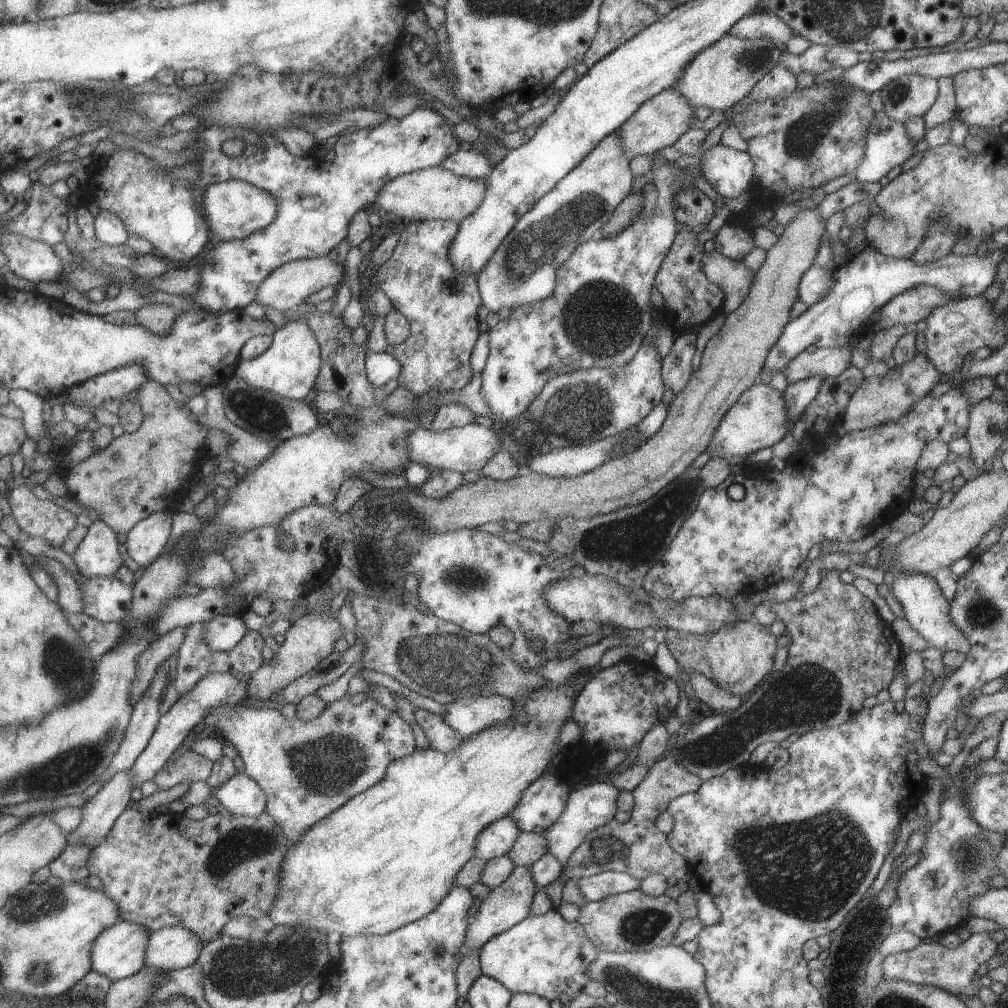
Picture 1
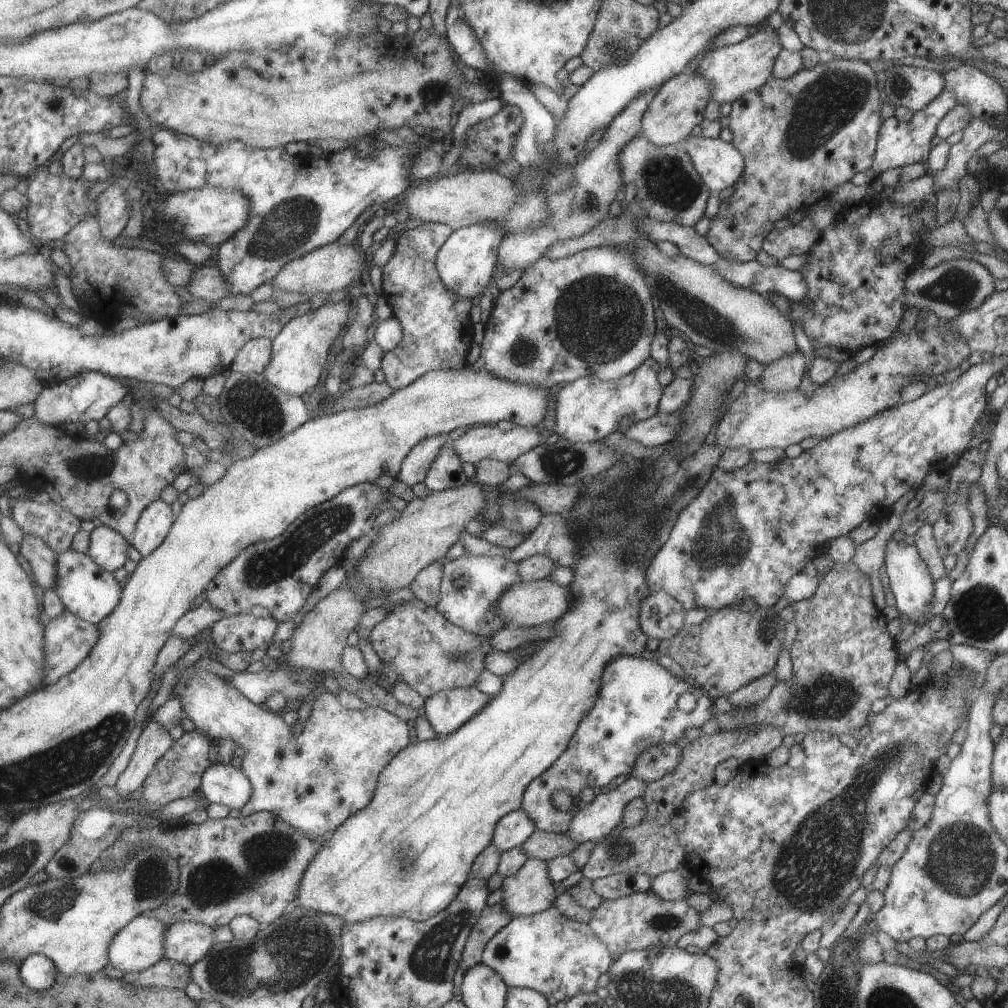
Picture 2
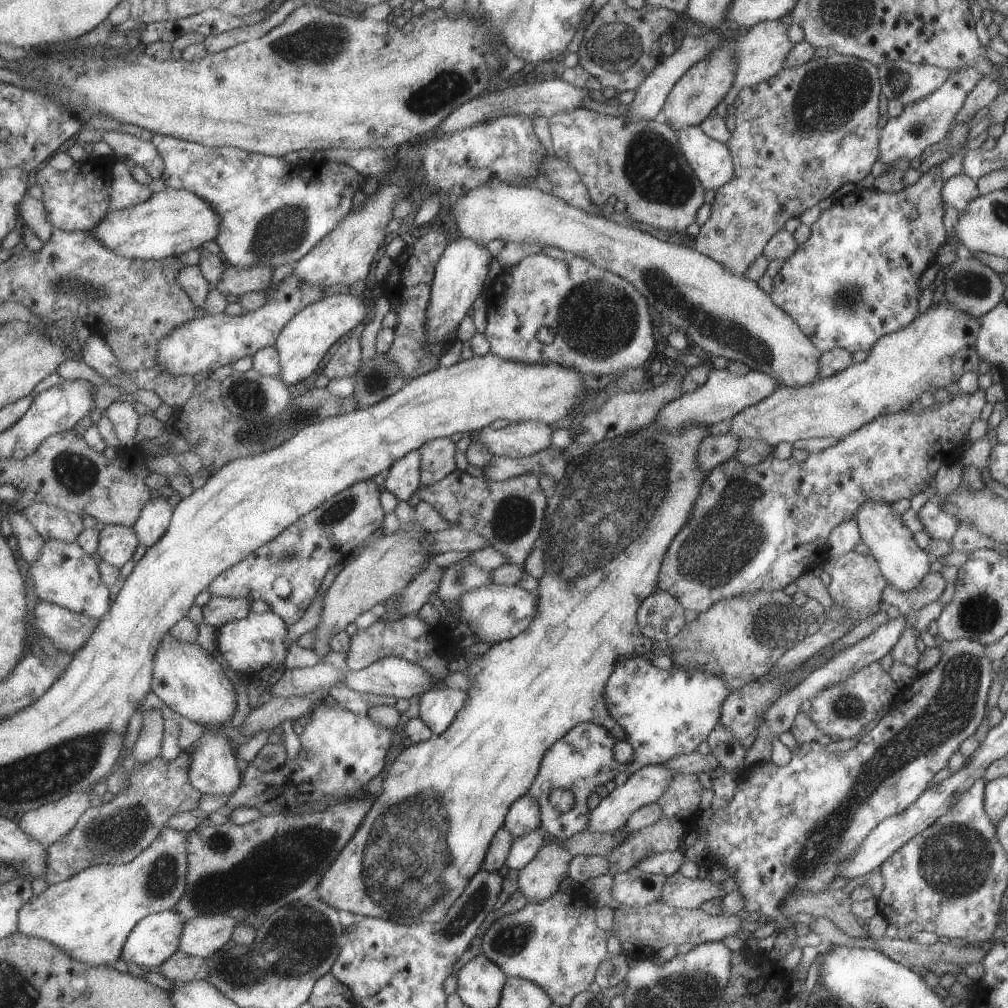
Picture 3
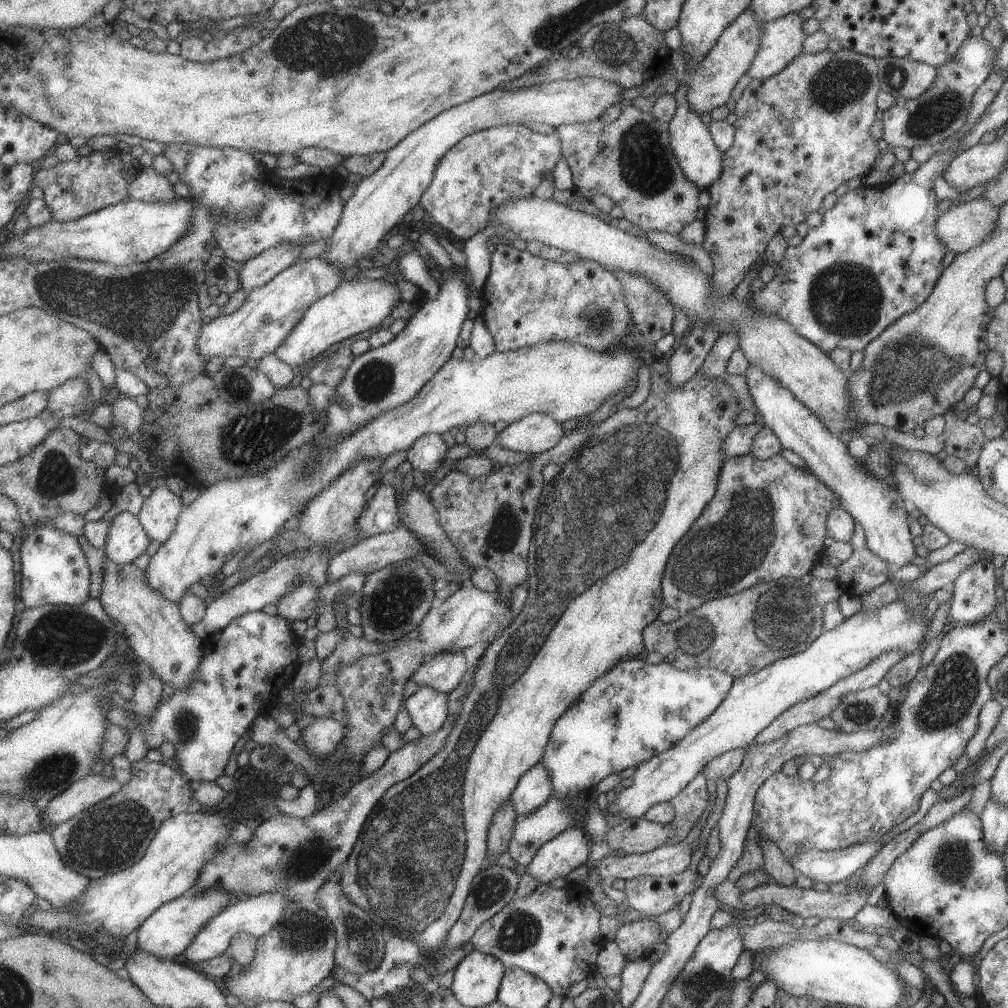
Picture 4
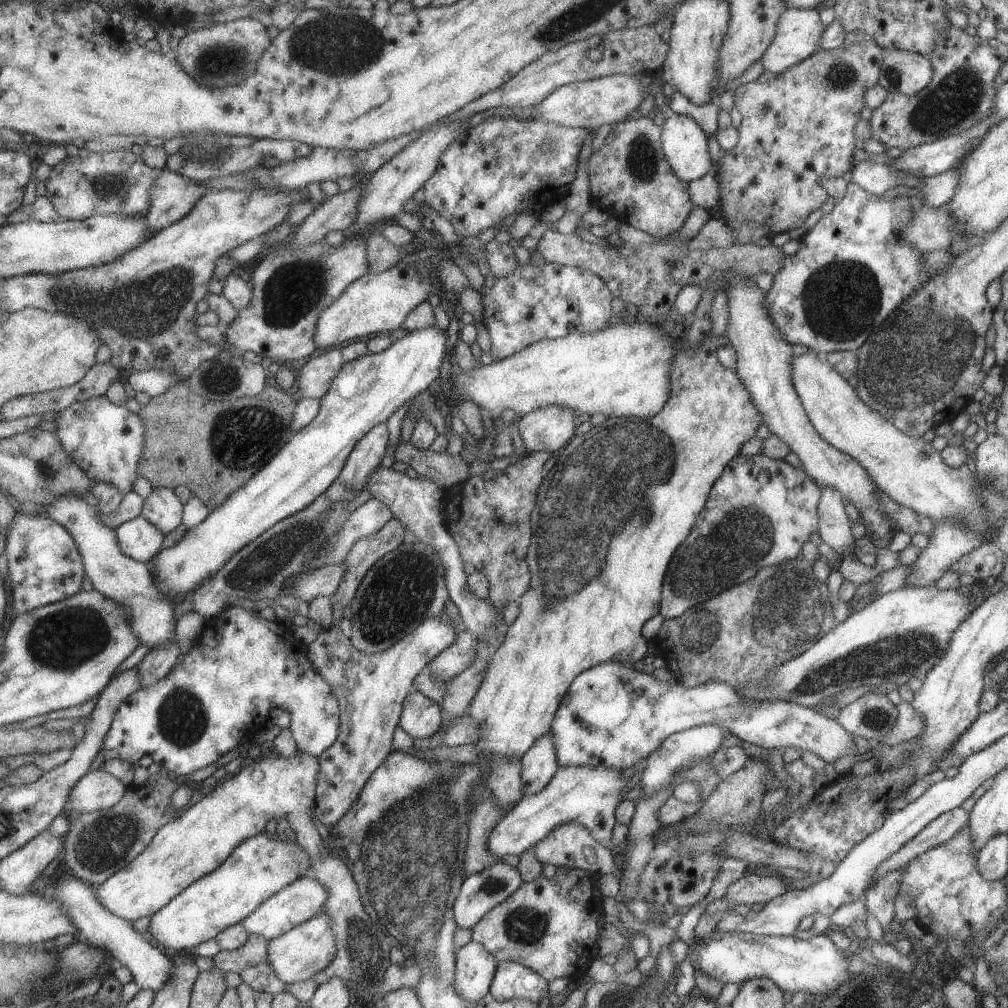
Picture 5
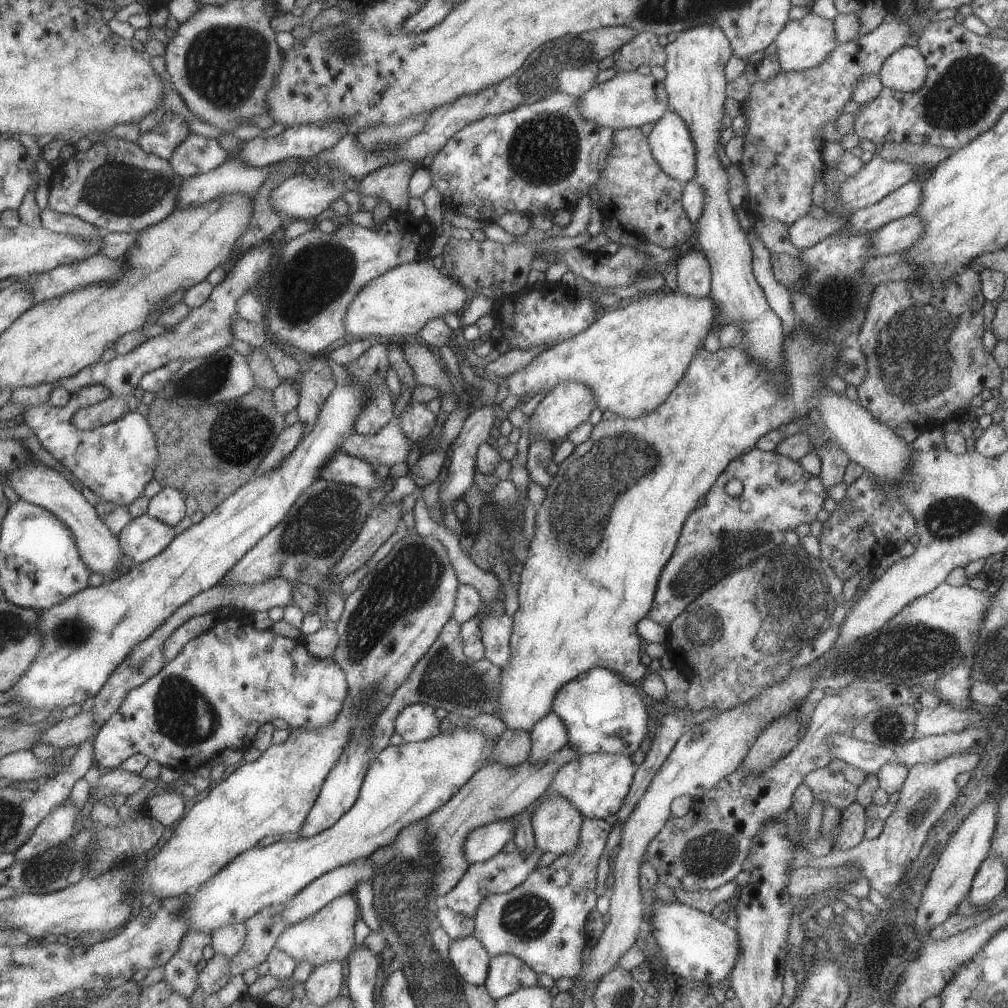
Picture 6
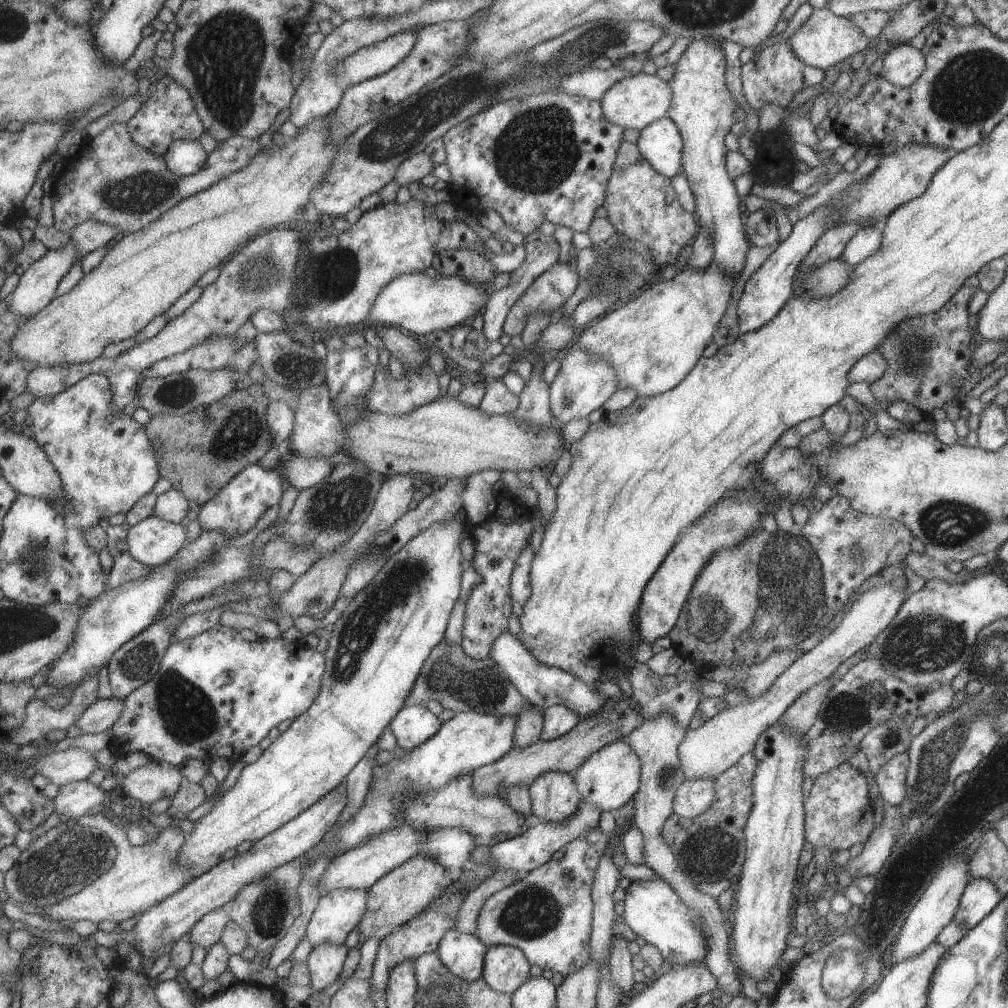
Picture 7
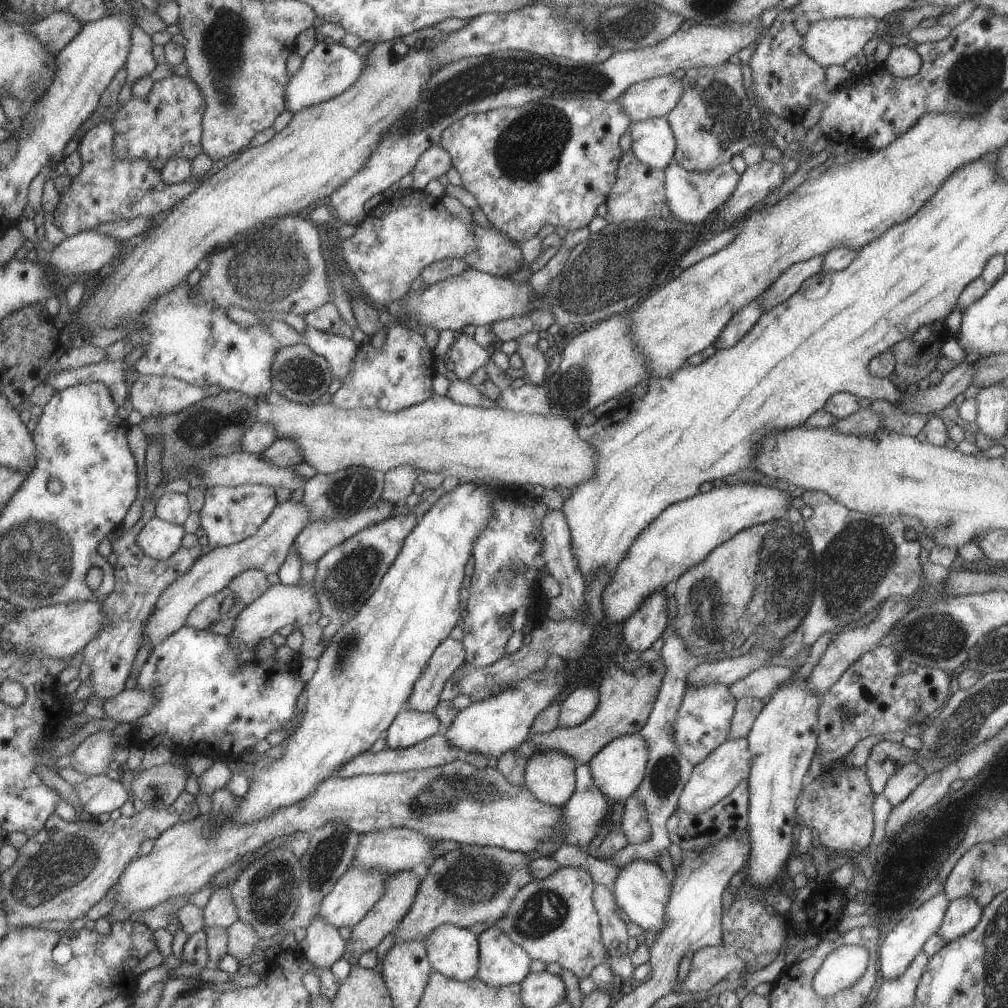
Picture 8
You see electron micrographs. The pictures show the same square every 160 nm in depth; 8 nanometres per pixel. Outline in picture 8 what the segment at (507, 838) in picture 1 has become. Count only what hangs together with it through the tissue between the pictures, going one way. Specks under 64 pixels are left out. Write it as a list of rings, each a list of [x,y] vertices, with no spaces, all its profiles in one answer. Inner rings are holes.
[[[577,686],[570,691],[560,704],[557,727],[576,727],[585,722],[597,708],[598,688]]]

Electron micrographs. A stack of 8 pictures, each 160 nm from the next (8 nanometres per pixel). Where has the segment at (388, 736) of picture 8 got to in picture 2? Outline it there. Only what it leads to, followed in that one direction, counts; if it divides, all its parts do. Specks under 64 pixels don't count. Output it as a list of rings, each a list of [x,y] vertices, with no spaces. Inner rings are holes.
[[[474,686],[445,689],[424,699],[421,713],[437,736],[445,736],[460,727],[489,698]]]

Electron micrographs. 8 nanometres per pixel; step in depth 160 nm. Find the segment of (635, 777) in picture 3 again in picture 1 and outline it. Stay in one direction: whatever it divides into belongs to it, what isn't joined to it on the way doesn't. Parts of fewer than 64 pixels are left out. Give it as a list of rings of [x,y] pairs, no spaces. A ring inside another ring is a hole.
[[[593,783],[577,791],[571,791],[565,801],[565,808],[543,836],[547,841],[547,850],[562,866],[568,862],[570,854],[583,839],[596,828],[607,824],[616,812],[616,798],[621,791],[613,783]]]

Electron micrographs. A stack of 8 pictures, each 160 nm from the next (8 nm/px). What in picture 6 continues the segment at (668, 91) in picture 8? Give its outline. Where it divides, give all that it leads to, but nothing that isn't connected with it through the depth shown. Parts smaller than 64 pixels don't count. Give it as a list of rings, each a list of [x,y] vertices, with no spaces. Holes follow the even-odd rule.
[[[618,72],[605,82],[594,84],[578,98],[581,114],[597,126],[613,130],[636,128],[642,124],[655,122],[668,109],[668,98],[664,84],[655,80],[652,75],[639,72]]]

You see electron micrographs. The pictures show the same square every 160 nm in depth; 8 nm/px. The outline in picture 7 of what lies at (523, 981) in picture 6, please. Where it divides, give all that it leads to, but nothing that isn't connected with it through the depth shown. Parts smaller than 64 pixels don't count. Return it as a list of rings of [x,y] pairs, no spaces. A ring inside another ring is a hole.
[[[493,945],[486,947],[480,978],[494,991],[511,994],[530,977],[529,967],[517,947]]]

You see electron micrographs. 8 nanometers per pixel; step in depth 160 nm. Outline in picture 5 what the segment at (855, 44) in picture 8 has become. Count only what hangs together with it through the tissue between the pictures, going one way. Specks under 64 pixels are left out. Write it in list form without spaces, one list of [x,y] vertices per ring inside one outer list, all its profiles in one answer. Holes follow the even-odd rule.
[[[787,7],[781,13],[777,19],[775,36],[760,58],[765,71],[783,72],[820,49],[821,35],[826,26],[821,22],[818,11],[818,9]]]

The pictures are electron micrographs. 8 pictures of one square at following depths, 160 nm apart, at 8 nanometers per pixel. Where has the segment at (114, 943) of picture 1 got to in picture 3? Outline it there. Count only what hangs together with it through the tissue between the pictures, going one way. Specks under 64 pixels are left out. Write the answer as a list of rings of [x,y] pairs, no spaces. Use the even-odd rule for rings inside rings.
[[[171,909],[144,916],[127,935],[120,959],[156,970],[178,950],[184,922]]]

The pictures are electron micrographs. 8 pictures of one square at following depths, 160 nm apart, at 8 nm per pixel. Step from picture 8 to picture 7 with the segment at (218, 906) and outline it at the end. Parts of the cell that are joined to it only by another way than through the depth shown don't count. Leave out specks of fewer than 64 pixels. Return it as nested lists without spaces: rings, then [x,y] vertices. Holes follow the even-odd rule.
[[[216,908],[204,914],[189,930],[189,940],[193,945],[208,949],[215,941],[220,940],[220,934],[231,920],[226,908]]]

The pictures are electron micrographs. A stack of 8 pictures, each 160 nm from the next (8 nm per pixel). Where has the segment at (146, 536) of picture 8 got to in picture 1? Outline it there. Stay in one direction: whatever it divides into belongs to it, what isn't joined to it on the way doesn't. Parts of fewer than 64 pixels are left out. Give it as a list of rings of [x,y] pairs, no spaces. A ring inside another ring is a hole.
[[[93,521],[71,558],[79,576],[111,577],[122,566],[116,532],[103,521]]]

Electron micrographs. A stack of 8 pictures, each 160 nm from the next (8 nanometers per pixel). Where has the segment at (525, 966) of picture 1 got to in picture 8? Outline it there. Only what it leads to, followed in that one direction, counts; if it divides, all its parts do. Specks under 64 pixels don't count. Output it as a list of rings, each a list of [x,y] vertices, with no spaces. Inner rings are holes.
[[[559,866],[548,877],[535,879],[521,887],[513,897],[505,916],[493,925],[500,928],[509,940],[519,945],[531,960],[537,959],[545,964],[555,962],[561,968],[570,970],[577,978],[585,978],[606,958],[606,948],[600,937],[600,924],[591,898],[593,887],[593,879],[584,868]]]

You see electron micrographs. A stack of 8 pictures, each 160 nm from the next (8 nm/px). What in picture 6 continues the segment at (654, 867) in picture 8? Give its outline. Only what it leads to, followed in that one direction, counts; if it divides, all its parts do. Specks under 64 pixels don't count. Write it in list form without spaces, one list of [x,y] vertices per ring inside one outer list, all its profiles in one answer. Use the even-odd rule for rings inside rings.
[[[656,900],[649,904],[648,939],[653,938],[657,948],[665,956],[665,966],[681,978],[699,981],[707,987],[715,987],[721,980],[733,972],[733,964],[739,954],[737,932],[711,918],[709,914],[701,913],[678,901],[661,902]]]

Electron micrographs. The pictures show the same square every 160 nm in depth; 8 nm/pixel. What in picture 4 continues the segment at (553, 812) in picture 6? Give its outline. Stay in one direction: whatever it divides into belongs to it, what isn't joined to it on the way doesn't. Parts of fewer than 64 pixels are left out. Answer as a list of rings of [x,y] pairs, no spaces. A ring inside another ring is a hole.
[[[569,827],[537,848],[526,871],[540,883],[569,874],[571,870],[588,864],[587,856],[592,837],[579,827]]]

